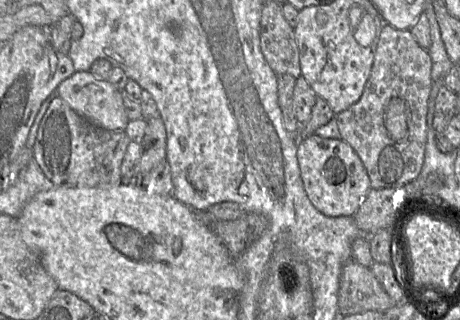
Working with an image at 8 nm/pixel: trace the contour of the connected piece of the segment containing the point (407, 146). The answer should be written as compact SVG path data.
M383 23L371 74L360 99L335 116L341 139L348 143L361 159L372 189L403 188L415 180L423 167L427 141L428 99L432 88L432 61L410 30L397 30Z

